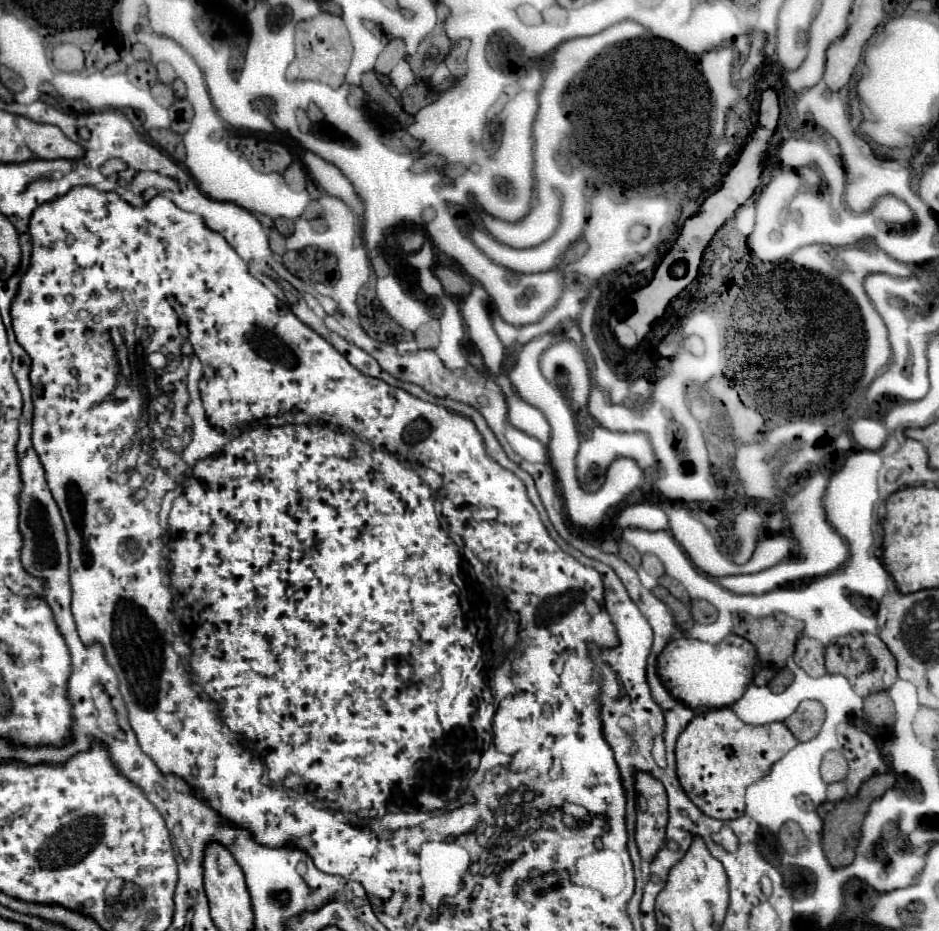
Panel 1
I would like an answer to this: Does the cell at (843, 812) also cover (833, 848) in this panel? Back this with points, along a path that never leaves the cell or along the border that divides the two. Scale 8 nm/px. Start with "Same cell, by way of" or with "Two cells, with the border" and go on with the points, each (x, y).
Same cell, by way of (835, 830)

